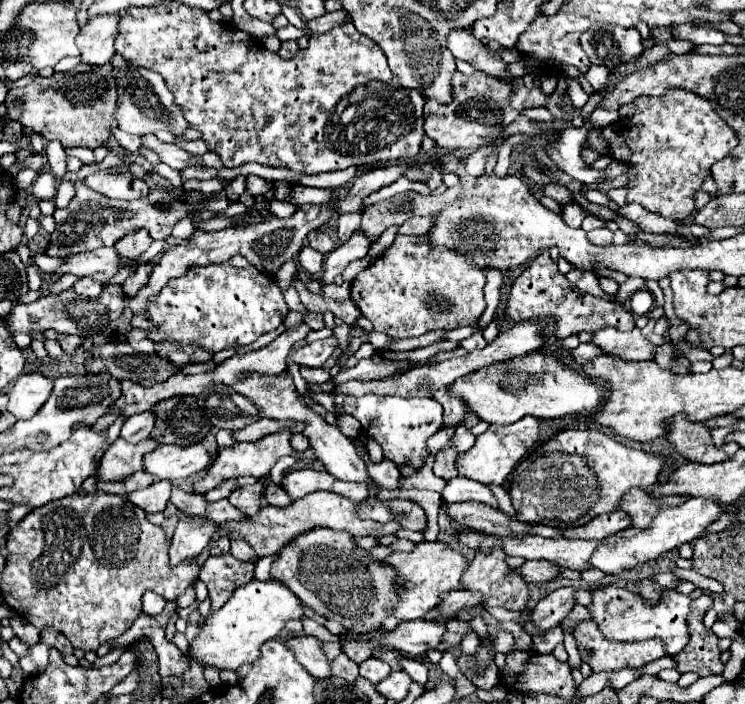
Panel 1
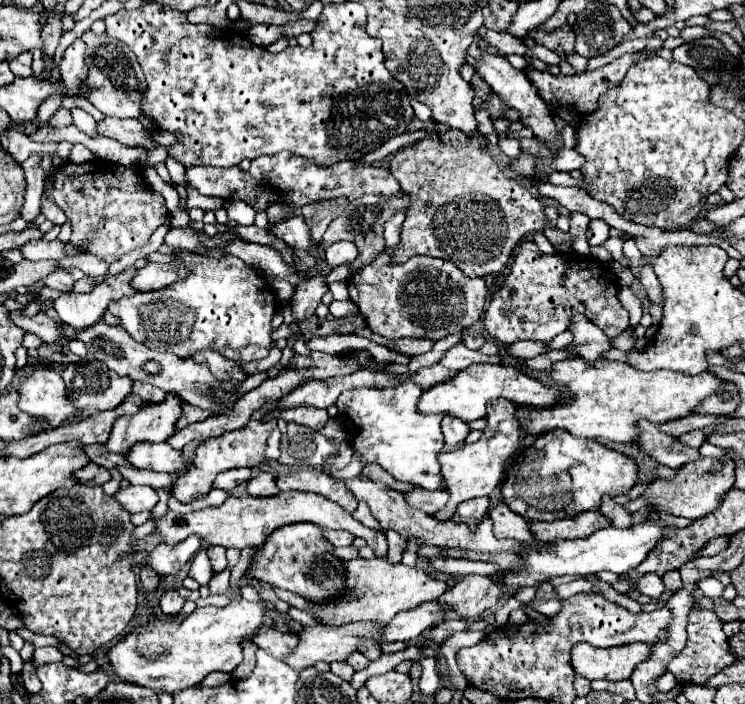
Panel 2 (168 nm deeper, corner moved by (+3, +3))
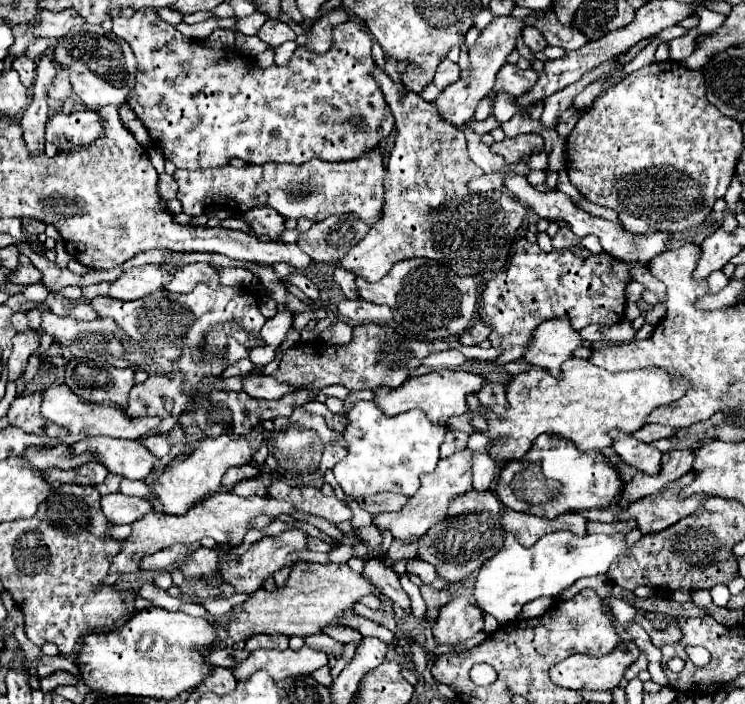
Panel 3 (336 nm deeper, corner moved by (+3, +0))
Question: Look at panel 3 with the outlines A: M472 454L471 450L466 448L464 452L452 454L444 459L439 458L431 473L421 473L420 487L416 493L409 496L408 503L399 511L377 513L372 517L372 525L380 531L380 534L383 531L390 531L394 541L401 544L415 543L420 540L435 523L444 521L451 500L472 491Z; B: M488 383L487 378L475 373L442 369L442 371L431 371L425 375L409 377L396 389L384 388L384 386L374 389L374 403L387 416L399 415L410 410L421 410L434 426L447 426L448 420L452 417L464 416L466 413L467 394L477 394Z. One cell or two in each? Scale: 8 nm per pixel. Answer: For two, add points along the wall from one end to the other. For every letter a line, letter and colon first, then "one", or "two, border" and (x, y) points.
A: one
B: one

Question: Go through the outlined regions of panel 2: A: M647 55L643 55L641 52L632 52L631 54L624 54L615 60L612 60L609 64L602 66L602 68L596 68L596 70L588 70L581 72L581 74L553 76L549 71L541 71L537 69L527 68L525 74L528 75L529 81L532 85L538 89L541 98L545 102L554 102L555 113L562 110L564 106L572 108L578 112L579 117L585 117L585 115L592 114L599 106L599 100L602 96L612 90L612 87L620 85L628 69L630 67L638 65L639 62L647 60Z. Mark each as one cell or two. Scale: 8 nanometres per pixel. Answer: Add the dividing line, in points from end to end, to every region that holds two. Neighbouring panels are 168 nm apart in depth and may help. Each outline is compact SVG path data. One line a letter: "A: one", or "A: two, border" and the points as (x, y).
A: one

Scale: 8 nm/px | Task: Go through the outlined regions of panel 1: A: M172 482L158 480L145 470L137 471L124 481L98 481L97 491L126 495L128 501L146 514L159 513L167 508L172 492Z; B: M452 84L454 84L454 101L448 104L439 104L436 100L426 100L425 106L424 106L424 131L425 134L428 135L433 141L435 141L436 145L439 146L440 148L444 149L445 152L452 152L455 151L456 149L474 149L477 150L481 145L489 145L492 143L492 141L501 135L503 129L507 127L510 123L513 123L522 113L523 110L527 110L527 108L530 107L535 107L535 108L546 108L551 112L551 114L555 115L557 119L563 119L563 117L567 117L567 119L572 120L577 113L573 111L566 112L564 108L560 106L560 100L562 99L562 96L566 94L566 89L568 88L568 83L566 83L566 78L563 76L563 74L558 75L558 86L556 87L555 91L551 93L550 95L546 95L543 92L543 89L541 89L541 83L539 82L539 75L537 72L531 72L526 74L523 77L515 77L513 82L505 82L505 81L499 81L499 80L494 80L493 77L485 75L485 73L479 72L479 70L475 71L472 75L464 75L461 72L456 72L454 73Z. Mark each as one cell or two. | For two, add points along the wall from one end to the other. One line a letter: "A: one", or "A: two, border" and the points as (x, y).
A: two, border (157, 480), (141, 488), (125, 494)
B: one

